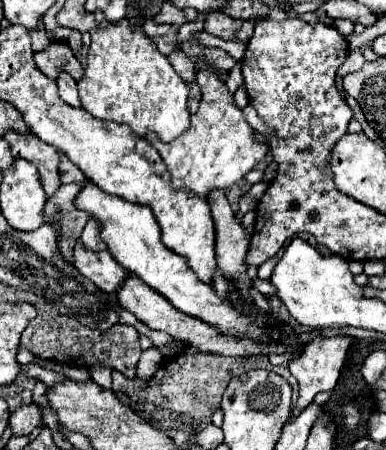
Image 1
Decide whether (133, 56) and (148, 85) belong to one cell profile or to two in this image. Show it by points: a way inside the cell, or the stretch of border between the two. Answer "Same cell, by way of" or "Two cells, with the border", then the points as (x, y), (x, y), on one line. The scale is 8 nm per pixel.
Same cell, by way of (153, 77)

